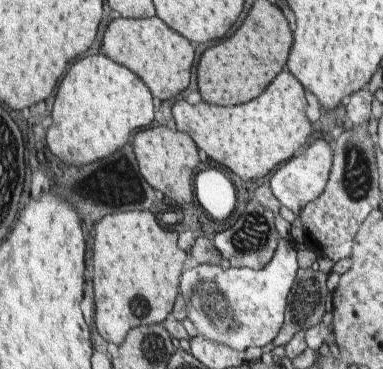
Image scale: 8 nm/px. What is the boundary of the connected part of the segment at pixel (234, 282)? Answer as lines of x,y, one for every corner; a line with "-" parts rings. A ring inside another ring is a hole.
281,238
279,250
273,255
271,262
257,271
249,267
223,269
220,265
192,263
189,270
185,270
181,275
180,287
187,300
188,318
197,329
196,336
205,336
205,340
223,342
239,352
247,350
249,346
266,346
277,338
283,326
287,296
293,288
299,270
297,251
290,239

